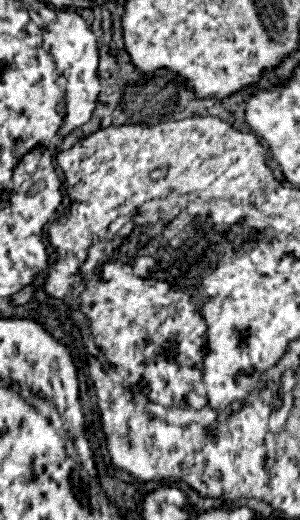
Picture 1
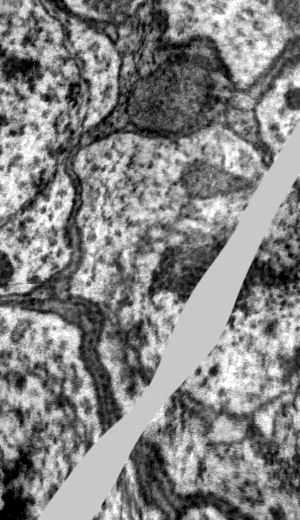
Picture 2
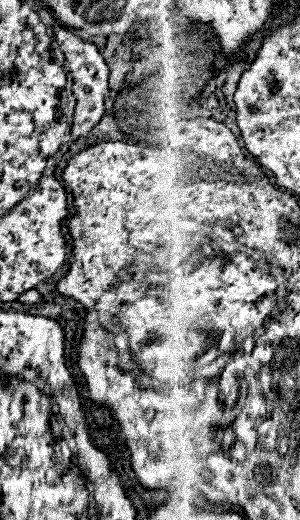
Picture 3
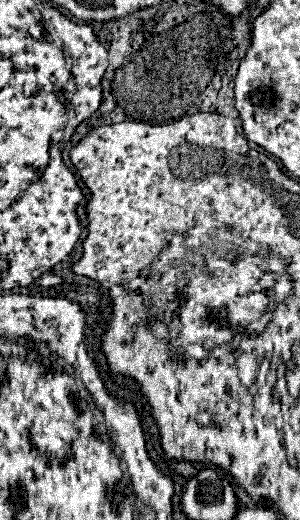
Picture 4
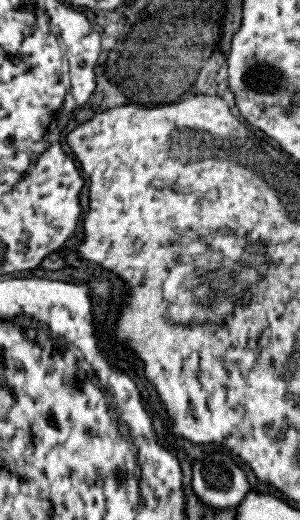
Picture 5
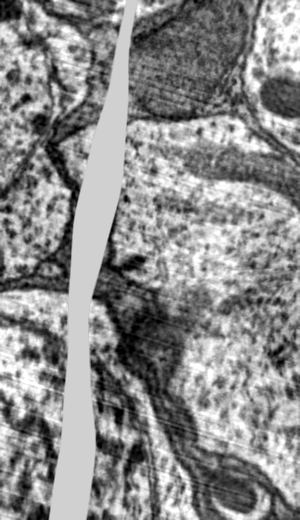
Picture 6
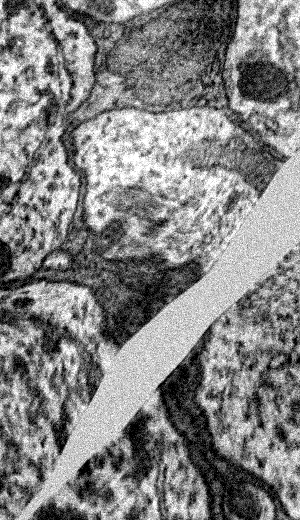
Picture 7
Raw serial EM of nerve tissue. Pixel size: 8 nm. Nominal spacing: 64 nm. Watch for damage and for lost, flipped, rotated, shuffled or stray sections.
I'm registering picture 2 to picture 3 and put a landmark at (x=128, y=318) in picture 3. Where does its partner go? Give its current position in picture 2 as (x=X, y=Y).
(x=147, y=309)

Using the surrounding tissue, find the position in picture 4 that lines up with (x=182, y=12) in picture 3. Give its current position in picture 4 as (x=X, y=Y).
(x=181, y=8)

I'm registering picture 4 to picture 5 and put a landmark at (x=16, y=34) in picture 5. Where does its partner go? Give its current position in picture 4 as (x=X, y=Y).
(x=23, y=46)

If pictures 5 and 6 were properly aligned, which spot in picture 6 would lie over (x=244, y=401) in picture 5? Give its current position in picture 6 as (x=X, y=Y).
(x=262, y=420)

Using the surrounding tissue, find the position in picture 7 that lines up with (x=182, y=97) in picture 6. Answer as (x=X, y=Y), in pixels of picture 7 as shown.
(x=170, y=92)

